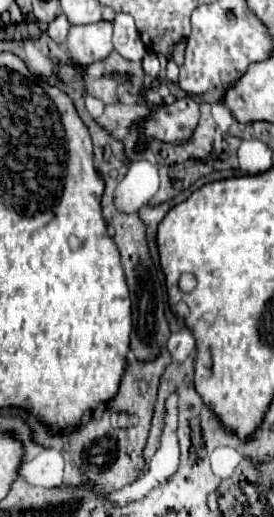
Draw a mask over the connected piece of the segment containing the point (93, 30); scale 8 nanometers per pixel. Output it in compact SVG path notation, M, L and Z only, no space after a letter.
M100 21L100 23L88 23L88 25L72 25L68 33L68 55L74 63L88 67L94 61L106 59L112 51L112 21Z

